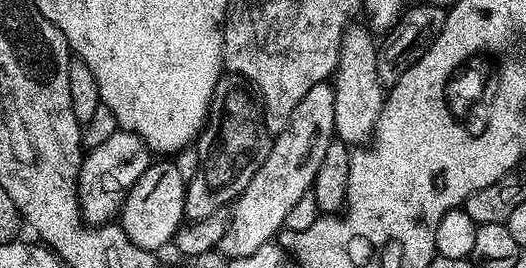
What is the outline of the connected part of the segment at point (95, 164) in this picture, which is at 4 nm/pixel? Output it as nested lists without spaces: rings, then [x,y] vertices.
[[[118,128],[108,140],[99,144],[99,148],[88,151],[82,157],[81,169],[77,172],[77,201],[81,206],[82,219],[89,224],[112,223],[118,217],[129,189],[137,183],[139,176],[143,176],[150,164],[149,147],[130,130]]]

